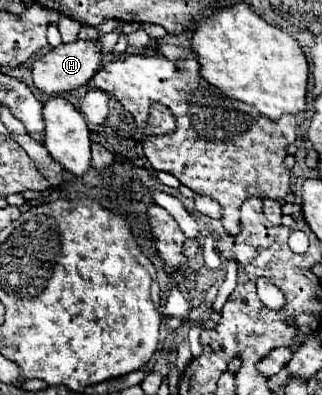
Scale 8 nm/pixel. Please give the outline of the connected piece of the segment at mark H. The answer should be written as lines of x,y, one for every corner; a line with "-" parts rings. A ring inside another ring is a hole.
75,39
73,43
63,43
55,49
51,49
47,55
39,57
33,61
31,71
33,71
33,83
39,91
47,95
57,95
63,91
75,91
93,77
93,73
101,67
105,53
97,45
97,39

